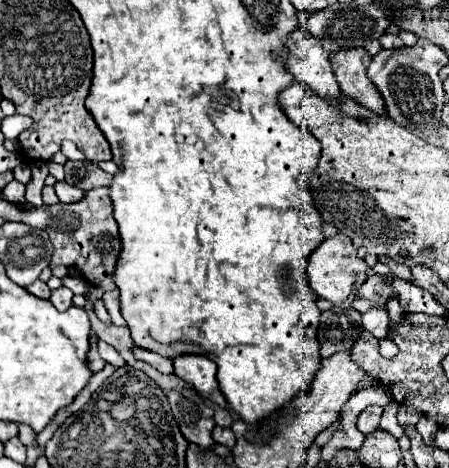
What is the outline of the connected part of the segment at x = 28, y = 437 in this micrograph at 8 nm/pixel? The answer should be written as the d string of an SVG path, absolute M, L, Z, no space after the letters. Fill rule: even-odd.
M20 424L18 428L20 428L18 438L20 438L26 446L36 446L36 432L34 432L30 426L26 426L26 424Z

